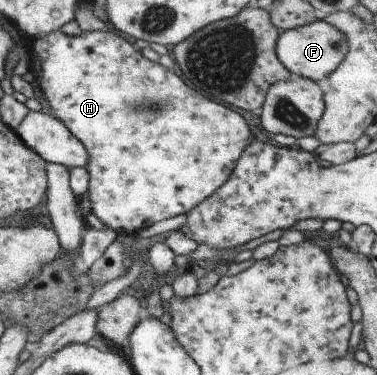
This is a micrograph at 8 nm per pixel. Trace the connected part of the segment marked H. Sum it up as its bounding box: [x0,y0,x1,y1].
[32,30,254,234]

